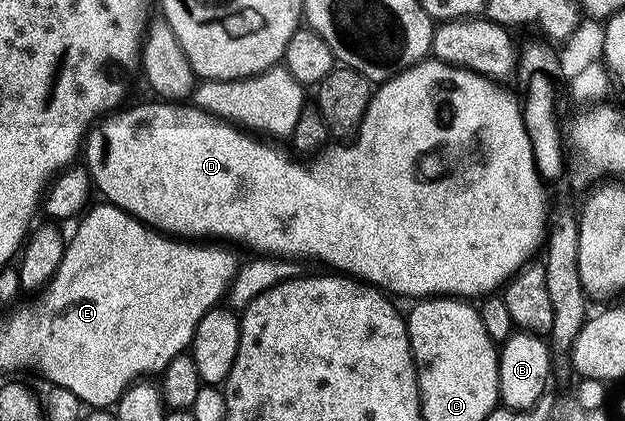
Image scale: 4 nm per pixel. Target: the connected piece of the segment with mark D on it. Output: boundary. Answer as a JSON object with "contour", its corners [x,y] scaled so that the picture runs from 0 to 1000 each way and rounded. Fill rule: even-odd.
{"contour":[[[677,140],[677,143],[672,143],[672,145],[667,145],[667,150],[666,150],[666,152],[662,152],[662,154],[661,154],[661,157],[659,157],[659,159],[653,159],[653,162],[651,162],[651,164],[650,164],[650,166],[646,166],[646,169],[645,169],[645,173],[637,173],[637,176],[635,176],[635,178],[634,178],[634,181],[630,181],[630,183],[624,183],[624,185],[622,185],[622,188],[621,188],[621,190],[619,190],[619,192],[613,192],[613,195],[610,195],[610,200],[606,200],[606,202],[605,202],[605,204],[603,204],[603,209],[600,209],[600,211],[598,211],[598,214],[597,214],[597,221],[595,221],[595,228],[594,228],[594,233],[592,233],[592,242],[590,242],[590,245],[589,245],[589,254],[587,254],[587,257],[586,257],[586,271],[584,271],[584,273],[582,273],[582,283],[581,283],[581,285],[579,285],[579,290],[576,290],[576,295],[573,295],[573,302],[571,302],[571,309],[570,309],[570,314],[568,314],[568,316],[566,316],[566,318],[565,318],[565,325],[563,325],[563,330],[560,330],[560,333],[566,333],[566,335],[560,335],[560,337],[557,337],[557,340],[555,340],[555,344],[534,344],[534,342],[530,342],[530,344],[528,344],[528,347],[526,347],[526,349],[523,349],[523,352],[520,352],[520,354],[517,354],[517,356],[514,356],[514,361],[510,361],[510,363],[509,363],[509,366],[507,366],[507,368],[502,368],[502,371],[498,371],[498,373],[496,373],[496,375],[494,375],[494,380],[491,380],[491,382],[496,382],[496,385],[493,385],[493,387],[491,387],[491,392],[488,392],[488,387],[486,387],[486,385],[483,385],[483,382],[488,382],[488,380],[483,380],[483,378],[478,378],[478,375],[477,375],[477,373],[475,373],[475,371],[472,371],[472,366],[470,366],[470,363],[469,363],[469,361],[466,361],[466,356],[464,356],[464,354],[462,354],[462,352],[459,352],[459,356],[458,356],[458,354],[450,354],[450,349],[448,349],[448,347],[445,347],[445,344],[450,344],[450,342],[445,342],[445,340],[440,340],[440,337],[438,337],[438,335],[437,335],[437,333],[432,333],[432,330],[421,330],[421,328],[419,328],[419,325],[418,325],[418,323],[413,323],[413,321],[408,321],[408,318],[406,318],[406,316],[405,316],[405,314],[400,314],[400,311],[395,311],[395,309],[392,309],[392,306],[389,306],[389,304],[387,304],[387,299],[386,299],[386,297],[378,297],[378,295],[374,295],[374,290],[373,290],[373,287],[360,287],[360,285],[358,285],[358,283],[357,283],[357,280],[355,280],[355,278],[347,278],[347,276],[346,276],[346,273],[344,273],[344,271],[342,271],[342,268],[328,268],[328,266],[326,266],[326,261],[323,261],[323,259],[318,259],[318,257],[315,257],[315,254],[302,254],[302,257],[304,257],[304,259],[285,259],[285,257],[291,257],[291,254],[280,254],[280,252],[278,252],[278,249],[277,249],[277,247],[274,247],[274,242],[272,242],[272,240],[270,240],[270,238],[266,238],[266,235],[246,235],[246,242],[243,242],[243,245],[242,245],[242,249],[214,249],[214,252],[211,252],[211,254],[210,254],[210,259],[202,259],[202,257],[203,257],[203,254],[195,254],[195,257],[190,257],[190,259],[189,259],[189,261],[187,261],[187,264],[178,264],[178,266],[174,266],[174,268],[171,268],[171,271],[168,271],[168,276],[165,276],[165,278],[163,278],[163,280],[162,280],[162,285],[158,285],[158,287],[157,287],[157,290],[155,290],[155,295],[152,295],[152,297],[150,297],[150,299],[149,299],[149,304],[146,304],[146,309],[144,309],[144,314],[142,314],[142,316],[139,316],[139,318],[138,318],[138,323],[136,323],[136,328],[134,328],[134,373],[136,373],[136,363],[138,363],[138,382],[134,382],[134,399],[138,399],[138,404],[139,404],[139,406],[141,406],[141,409],[142,409],[142,411],[144,411],[144,425],[146,425],[146,432],[147,432],[147,439],[149,439],[149,447],[150,447],[150,449],[152,449],[152,451],[155,451],[155,456],[157,456],[157,449],[158,449],[158,454],[160,454],[160,456],[163,456],[163,458],[165,458],[165,463],[166,463],[166,466],[170,466],[170,468],[165,468],[165,470],[168,470],[168,475],[170,475],[170,477],[171,477],[171,480],[174,480],[174,485],[179,485],[179,487],[184,487],[184,489],[186,489],[186,492],[192,492],[192,494],[194,494],[194,496],[197,496],[197,499],[198,499],[198,504],[202,504],[202,506],[208,506],[208,508],[211,508],[211,511],[213,511],[213,515],[216,515],[216,520],[218,520],[218,523],[219,523],[219,525],[229,525],[229,527],[230,527],[230,530],[232,530],[232,532],[234,532],[234,537],[235,537],[235,539],[238,539],[238,542],[242,542],[242,544],[250,544],[250,546],[253,546],[253,551],[254,551],[254,553],[264,553],[264,556],[267,556],[267,558],[270,558],[270,561],[274,561],[274,563],[277,563],[277,565],[280,565],[280,568],[347,568],[347,570],[349,570],[349,572],[350,572],[350,575],[355,575],[355,577],[373,577],[373,580],[374,580],[374,582],[376,582],[376,584],[381,584],[381,582],[389,582],[389,587],[390,587],[390,589],[394,589],[394,591],[402,591],[402,594],[400,594],[400,596],[398,596],[398,599],[400,599],[400,601],[402,601],[402,603],[406,603],[406,606],[424,606],[424,608],[429,608],[429,610],[462,610],[462,613],[466,613],[466,615],[485,615],[485,613],[483,613],[483,610],[491,610],[491,615],[493,615],[493,618],[496,618],[496,620],[517,620],[517,625],[518,625],[518,627],[522,627],[522,632],[520,632],[520,637],[522,637],[522,639],[523,639],[523,641],[528,641],[528,644],[539,644],[539,646],[541,646],[541,648],[542,648],[542,651],[547,651],[547,653],[558,653],[558,656],[562,656],[562,658],[565,658],[565,660],[568,660],[568,663],[571,663],[571,665],[576,665],[576,667],[582,667],[582,670],[586,670],[586,675],[587,675],[587,677],[597,677],[597,679],[598,679],[598,684],[602,684],[602,686],[610,686],[610,689],[613,689],[613,691],[616,691],[616,694],[618,694],[618,696],[619,696],[619,698],[624,698],[624,701],[629,701],[629,703],[630,703],[630,705],[632,705],[632,708],[637,708],[637,705],[656,705],[656,708],[654,708],[654,710],[674,710],[674,708],[678,708],[678,705],[738,705],[738,708],[741,708],[741,710],[770,710],[770,708],[773,708],[773,705],[776,705],[776,703],[779,703],[779,701],[790,701],[790,698],[795,698],[795,696],[797,696],[797,694],[798,694],[798,689],[802,689],[802,686],[803,686],[803,684],[805,684],[805,679],[808,679],[808,675],[810,675],[810,670],[811,670],[811,667],[814,667],[814,665],[816,665],[816,660],[818,660],[818,658],[821,658],[821,656],[822,656],[822,651],[826,651],[826,648],[829,648],[829,646],[830,646],[830,644],[832,644],[832,641],[834,641],[834,639],[835,639],[835,634],[837,634],[837,629],[840,629],[840,627],[843,627],[843,622],[846,622],[846,620],[848,620],[848,618],[850,618],[850,613],[853,613],[853,610],[848,610],[848,608],[851,608],[851,606],[853,606],[853,601],[854,601],[854,599],[858,599],[858,596],[859,596],[859,591],[861,591],[861,599],[862,599],[862,594],[866,594],[866,591],[867,591],[867,589],[869,589],[869,582],[870,582],[870,575],[872,575],[872,570],[874,570],[874,565],[875,565],[875,523],[877,523],[877,468],[875,468],[875,477],[874,477],[874,449],[872,449],[872,444],[870,444],[870,442],[867,442],[867,437],[870,437],[870,430],[869,430],[869,423],[867,423],[867,420],[864,420],[864,418],[862,418],[862,413],[861,413],[861,401],[859,401],[859,390],[858,390],[858,387],[856,387],[856,382],[854,382],[854,368],[853,368],[853,349],[851,349],[851,340],[850,340],[850,337],[848,337],[848,335],[846,335],[846,321],[845,321],[845,311],[843,311],[843,309],[842,309],[842,306],[840,306],[840,292],[838,292],[838,283],[837,283],[837,280],[835,280],[835,257],[837,257],[837,252],[835,252],[835,249],[834,249],[834,247],[832,247],[832,240],[830,240],[830,233],[829,233],[829,230],[827,230],[827,228],[826,228],[826,233],[822,233],[822,230],[821,230],[821,226],[819,226],[819,223],[816,223],[816,221],[814,221],[814,216],[813,216],[813,214],[810,214],[810,211],[808,211],[808,209],[810,209],[810,207],[811,207],[811,204],[810,204],[810,202],[808,202],[808,200],[803,200],[803,197],[798,197],[798,195],[795,195],[795,192],[792,192],[792,190],[789,190],[789,188],[786,188],[786,185],[781,185],[781,183],[776,183],[776,181],[774,181],[774,178],[768,178],[768,176],[766,176],[766,173],[763,173],[763,171],[762,171],[762,169],[755,169],[755,166],[754,166],[754,164],[744,164],[744,162],[742,162],[742,159],[736,159],[736,157],[734,157],[734,154],[718,154],[718,150],[715,150],[715,145],[704,145],[704,143],[699,143],[699,140]]]}

